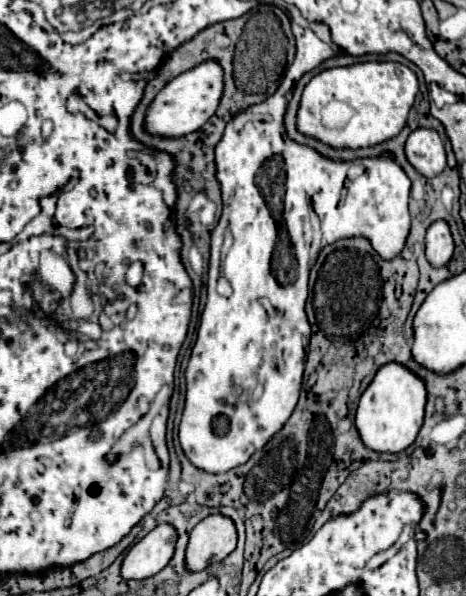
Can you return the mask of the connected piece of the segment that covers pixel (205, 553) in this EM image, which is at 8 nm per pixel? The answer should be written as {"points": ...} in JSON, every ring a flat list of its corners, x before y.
{"points":[[222,514,206,516,192,532,186,548,186,566,196,572,214,562,222,562,236,550,238,532,234,520]]}

